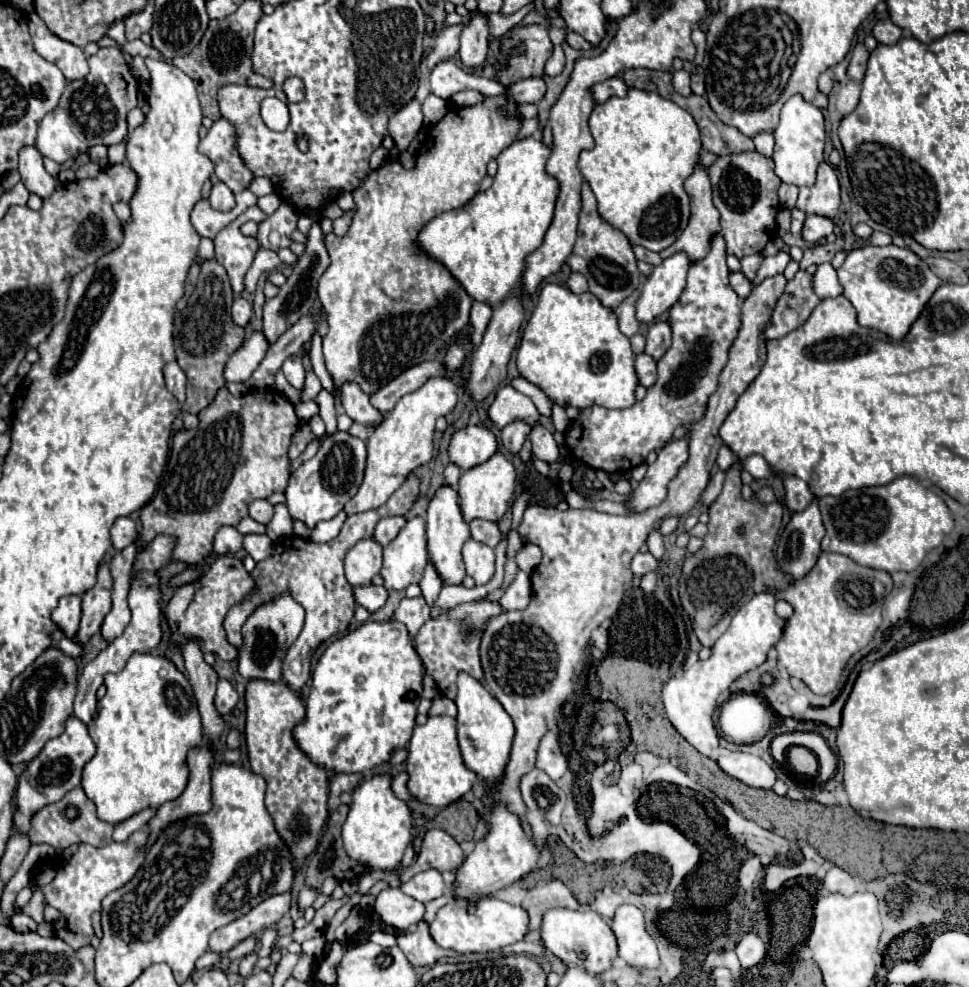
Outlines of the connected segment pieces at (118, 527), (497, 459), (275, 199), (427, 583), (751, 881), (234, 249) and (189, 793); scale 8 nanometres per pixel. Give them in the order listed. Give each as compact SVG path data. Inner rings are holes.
M118 518L112 526L112 544L116 550L122 550L124 546L128 546L128 542L132 542L132 538L136 538L138 528L136 522L132 518Z
M496 452L488 462L474 466L470 470L466 470L460 476L458 482L458 494L460 494L460 508L464 514L464 520L470 522L474 518L484 518L484 520L500 520L504 516L504 512L508 510L512 498L514 498L514 490L516 490L516 468L514 464L500 452Z
M268 194L268 196L262 196L262 198L258 198L258 206L266 212L266 214L274 214L276 212L276 208L280 206L280 196L278 194Z
M428 562L426 570L424 570L424 576L422 576L422 580L420 580L420 588L422 588L422 596L426 598L426 602L428 602L430 606L436 602L442 586L444 586L444 580L440 578L440 574L438 574L438 570L432 566L432 562Z
M750 856L742 868L740 868L740 874L738 874L738 884L740 888L744 890L756 890L760 884L762 884L762 878L760 878L760 870L762 870L762 862L760 862L760 856Z
M252 206L244 214L240 214L234 222L230 222L224 230L220 230L218 236L214 238L216 260L226 268L228 278L232 282L232 290L234 290L236 296L244 292L246 272L252 266L252 260L254 260L254 256L258 252L256 238L242 236L240 226L246 220L262 222L264 218L266 218L266 214L258 206Z
M196 748L188 754L190 778L186 790L172 802L162 804L156 810L156 818L150 818L148 828L148 846L156 842L160 830L168 826L168 822L178 822L180 818L188 818L192 814L206 814L212 808L210 802L210 766L214 762L214 752L208 748Z

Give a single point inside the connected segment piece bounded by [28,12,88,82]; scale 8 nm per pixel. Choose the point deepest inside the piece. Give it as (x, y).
(69, 58)

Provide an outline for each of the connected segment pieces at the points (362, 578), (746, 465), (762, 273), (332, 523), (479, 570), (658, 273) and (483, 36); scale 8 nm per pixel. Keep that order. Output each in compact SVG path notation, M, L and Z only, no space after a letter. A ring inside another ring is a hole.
M374 536L360 540L344 560L346 580L352 586L370 584L372 576L380 572L382 566L382 546L374 540Z
M750 456L742 462L742 468L752 474L752 478L768 478L772 472L762 456Z
M778 252L776 256L764 256L764 260L762 260L760 268L758 268L758 274L754 278L754 284L760 284L762 280L766 280L770 276L782 274L788 262L790 262L790 256L786 252Z
M340 512L336 518L332 518L332 520L328 520L328 522L318 522L316 528L314 528L312 534L310 534L310 540L312 540L312 542L318 542L318 544L330 542L332 538L338 536L344 520L346 520L346 514Z
M472 538L466 540L462 548L466 574L474 578L476 584L486 584L494 574L494 550L490 546L484 546L482 542L476 542Z
M682 250L672 254L670 258L662 260L660 266L654 266L650 276L646 278L644 286L642 286L642 294L636 302L636 316L640 322L652 322L656 320L658 316L662 316L664 312L668 312L680 298L684 286L686 286L686 274L688 274L688 268L690 268L690 258L688 254L684 254Z
M476 14L462 30L460 60L468 68L480 68L486 56L488 56L488 22L482 14Z

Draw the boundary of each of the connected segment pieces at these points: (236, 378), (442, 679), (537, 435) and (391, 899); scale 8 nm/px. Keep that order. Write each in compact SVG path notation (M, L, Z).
M254 332L240 346L240 350L236 350L236 354L232 354L232 358L228 360L224 378L228 382L246 382L252 376L252 372L256 370L256 366L260 364L260 358L268 348L269 344L262 336L262 332Z
M486 598L458 604L446 612L442 612L436 618L430 618L416 634L414 646L424 662L426 674L430 674L440 690L442 696L454 700L456 698L456 676L460 672L470 674L476 680L484 678L482 666L480 666L480 638L484 632L484 626L494 618L500 616L504 608L500 602L490 602Z
M542 424L532 426L528 438L532 442L532 452L540 460L544 460L544 462L556 462L560 458L560 452L558 452L558 446L556 446L552 434Z
M386 888L376 896L374 910L384 920L384 924L404 932L410 924L422 920L424 904L414 900L412 896L406 896L400 888Z

